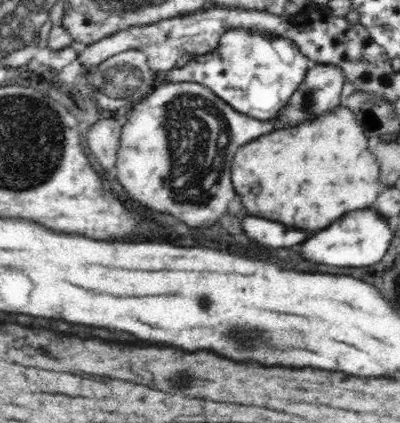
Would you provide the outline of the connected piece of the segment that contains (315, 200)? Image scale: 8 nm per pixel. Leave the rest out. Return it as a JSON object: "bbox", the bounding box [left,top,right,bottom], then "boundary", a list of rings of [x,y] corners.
{"bbox":[232,104,384,231],"boundary":[[[344,104],[326,111],[324,115],[304,125],[272,131],[264,137],[258,137],[256,141],[238,149],[232,163],[234,189],[240,195],[242,205],[252,215],[280,221],[288,227],[310,231],[328,227],[332,221],[340,219],[348,211],[372,207],[382,191],[380,187],[384,187],[380,185],[378,177],[380,177],[378,163],[374,155],[368,151],[368,139],[364,135],[362,123]]]}

